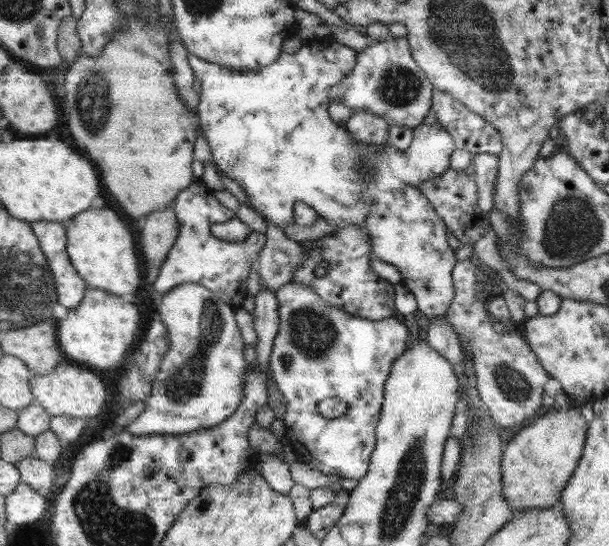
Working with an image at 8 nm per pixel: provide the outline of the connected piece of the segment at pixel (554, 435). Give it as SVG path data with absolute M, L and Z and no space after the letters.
M578 406L568 410L548 408L538 418L532 418L531 425L524 427L504 445L502 495L513 512L530 507L550 507L559 501L582 457L587 425L588 421Z

